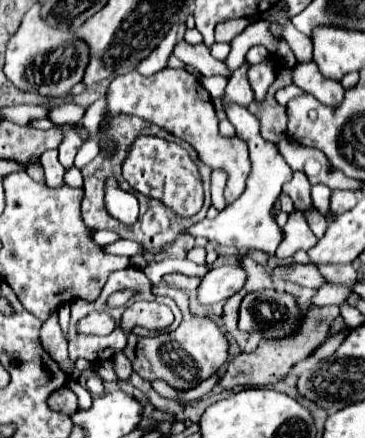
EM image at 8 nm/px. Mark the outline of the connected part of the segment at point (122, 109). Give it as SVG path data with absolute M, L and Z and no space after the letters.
M165 67L157 71L151 77L143 77L137 71L129 71L125 75L117 75L105 93L107 111L103 115L103 121L109 121L121 113L125 115L137 115L149 123L155 123L157 127L169 131L171 135L187 141L199 155L199 159L209 165L211 169L221 169L227 173L227 185L225 185L225 205L231 205L241 191L245 189L245 179L249 175L251 163L247 145L237 137L221 137L219 135L219 121L213 109L211 95L203 89L199 79L191 75L185 69L171 69Z

